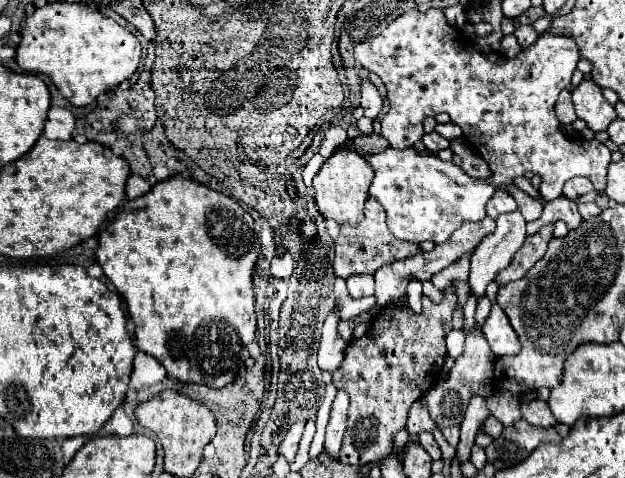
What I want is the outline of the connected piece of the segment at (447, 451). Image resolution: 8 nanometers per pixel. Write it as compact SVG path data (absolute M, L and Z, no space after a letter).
M440 429L434 431L433 434L436 442L441 449L443 459L452 460L455 456L455 448L449 445L449 443L445 440Z

